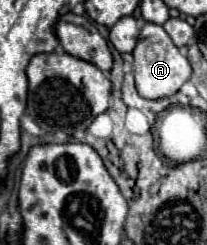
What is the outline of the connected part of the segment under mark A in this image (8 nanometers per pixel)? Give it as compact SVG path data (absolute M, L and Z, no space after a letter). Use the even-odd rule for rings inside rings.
M146 23L140 31L140 39L136 49L132 51L134 55L134 79L136 79L136 89L144 99L162 99L174 95L188 79L190 79L190 61L182 57L180 49L172 43L170 35L164 31L162 25L156 23Z

